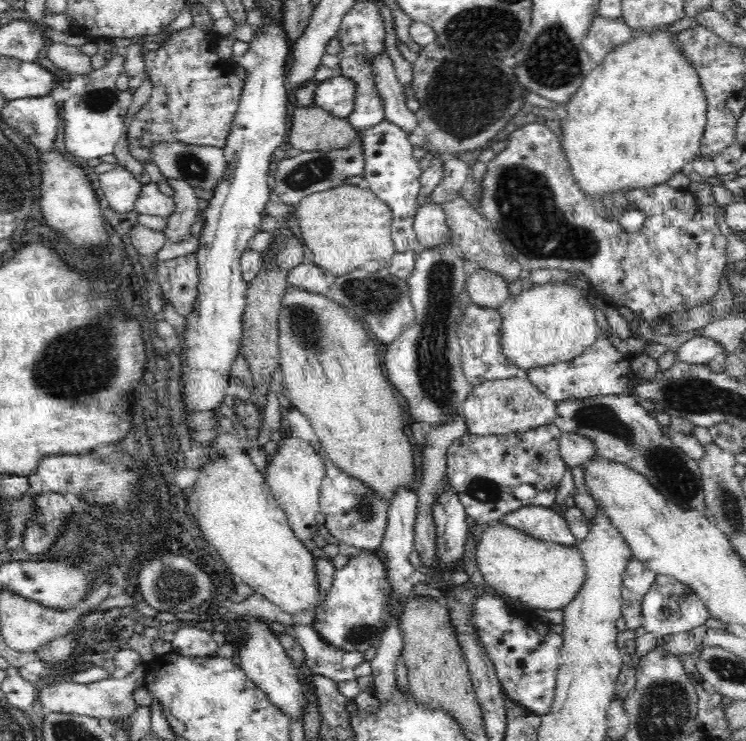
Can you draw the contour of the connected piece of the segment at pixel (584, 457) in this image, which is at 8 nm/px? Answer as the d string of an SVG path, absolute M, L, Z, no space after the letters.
M561 432L559 454L562 455L568 469L585 465L587 460L597 454L595 444L587 437L575 432Z

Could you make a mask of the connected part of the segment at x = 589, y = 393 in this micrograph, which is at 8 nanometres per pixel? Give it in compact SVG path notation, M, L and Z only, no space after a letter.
M600 336L574 361L557 362L544 368L528 369L526 374L528 380L543 392L546 398L556 403L570 399L580 400L600 395L622 394L622 392L631 394L633 390L628 387L628 374L632 371L630 367L632 357L618 351L609 339Z

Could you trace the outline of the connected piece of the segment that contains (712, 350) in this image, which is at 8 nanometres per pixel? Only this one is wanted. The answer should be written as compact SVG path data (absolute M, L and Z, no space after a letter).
M700 334L684 342L677 350L677 360L688 364L706 364L723 357L725 357L724 347L718 341Z

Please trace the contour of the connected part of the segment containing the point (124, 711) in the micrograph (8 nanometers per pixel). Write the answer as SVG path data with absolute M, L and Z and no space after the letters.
M142 664L132 674L117 679L114 676L92 682L92 684L76 684L76 682L57 682L47 684L43 682L38 687L38 700L45 712L74 713L82 717L106 718L106 720L122 720L128 718L138 707L134 692L138 687L145 686L145 675L148 665Z

